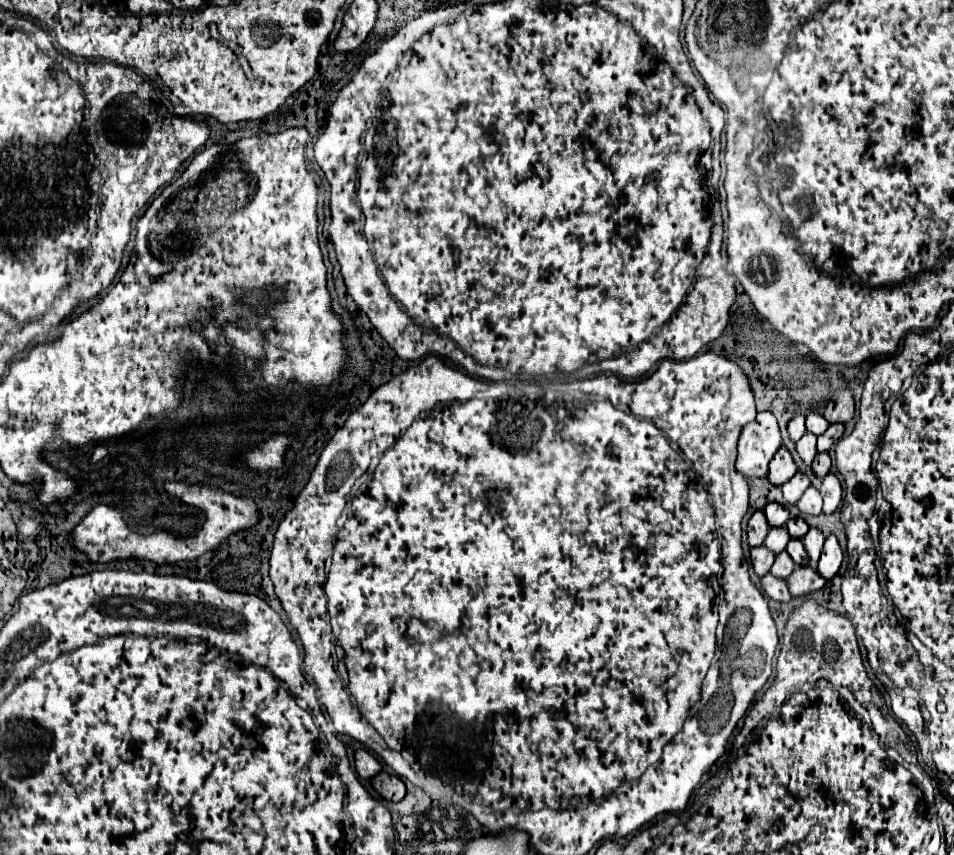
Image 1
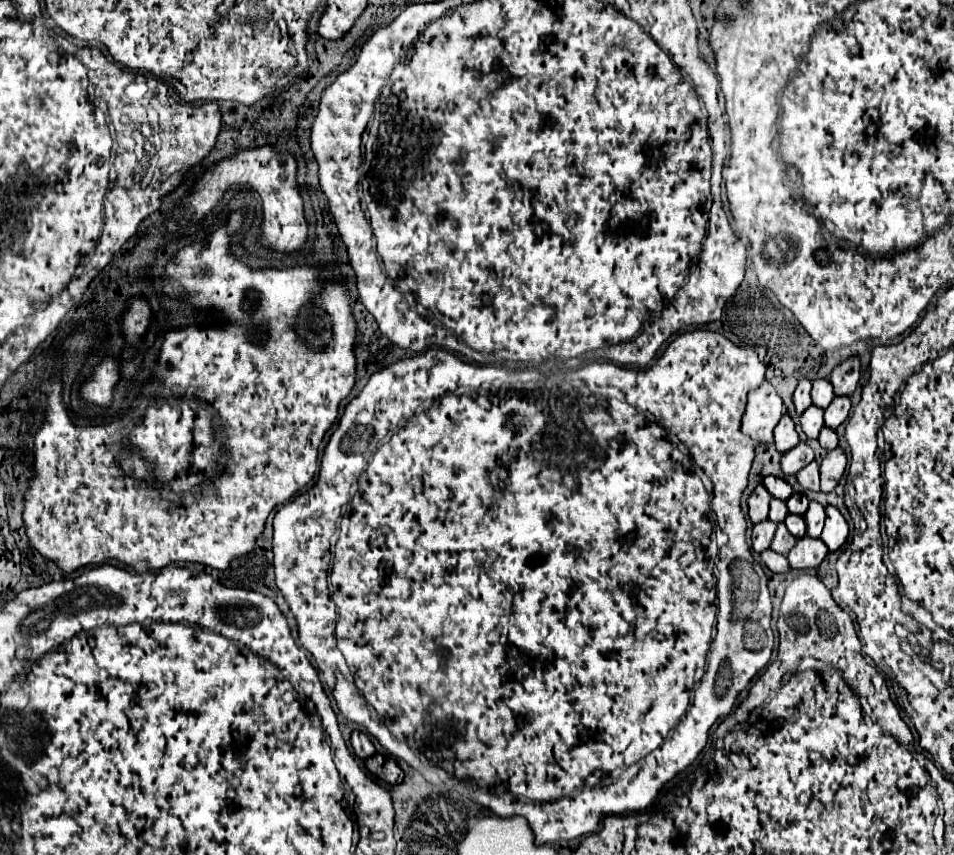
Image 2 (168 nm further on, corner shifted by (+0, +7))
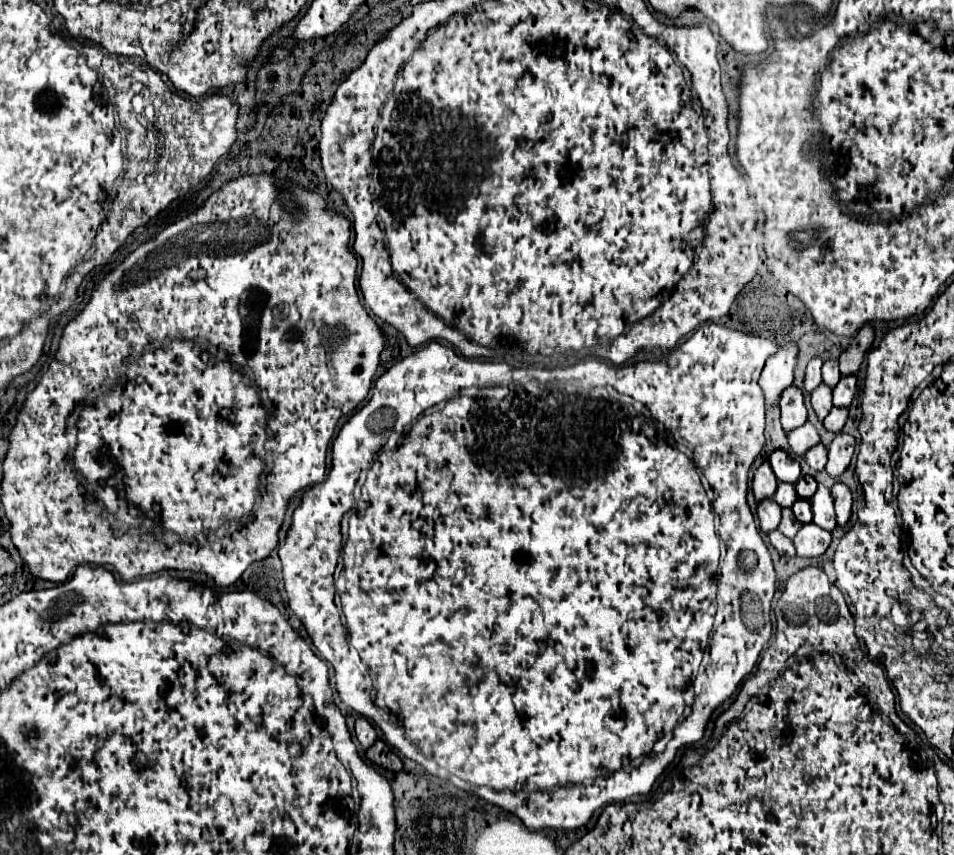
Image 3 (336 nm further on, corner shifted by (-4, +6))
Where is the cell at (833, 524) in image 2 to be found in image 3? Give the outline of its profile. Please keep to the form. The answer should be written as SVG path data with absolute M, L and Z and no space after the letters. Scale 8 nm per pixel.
M840 482L834 484L832 498L834 498L834 510L836 510L836 526L846 526L850 520L850 510L852 510L850 488Z

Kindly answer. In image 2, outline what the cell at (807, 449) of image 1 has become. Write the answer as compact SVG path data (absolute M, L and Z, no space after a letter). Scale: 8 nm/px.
M810 405L810 407L802 413L800 423L802 423L804 433L806 433L810 439L818 439L818 433L820 433L820 429L824 427L822 415L824 415L824 409L816 409L816 405Z

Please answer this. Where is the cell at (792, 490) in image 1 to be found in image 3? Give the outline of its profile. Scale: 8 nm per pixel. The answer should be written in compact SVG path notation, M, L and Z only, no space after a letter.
M806 422L804 426L800 426L798 430L788 434L788 442L790 442L790 448L792 448L792 456L802 458L810 448L820 444L820 436L818 436L816 428L810 422Z

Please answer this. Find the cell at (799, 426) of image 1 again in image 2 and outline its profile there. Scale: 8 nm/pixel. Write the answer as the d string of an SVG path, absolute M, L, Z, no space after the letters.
M802 379L794 391L794 405L796 405L796 413L800 415L802 409L806 409L808 405L812 405L810 399L810 389L812 389L812 381L810 379Z

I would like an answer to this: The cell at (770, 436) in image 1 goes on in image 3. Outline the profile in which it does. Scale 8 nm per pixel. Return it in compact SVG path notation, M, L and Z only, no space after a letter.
M786 344L774 356L768 358L760 376L760 388L764 392L766 406L776 406L780 402L782 392L792 384L796 354L798 348L794 344Z

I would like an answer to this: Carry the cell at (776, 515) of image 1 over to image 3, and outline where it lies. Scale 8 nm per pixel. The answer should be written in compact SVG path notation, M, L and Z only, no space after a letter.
M776 450L772 456L770 456L770 466L778 478L778 482L786 482L786 484L796 484L800 480L800 464L790 458L786 452L782 450Z

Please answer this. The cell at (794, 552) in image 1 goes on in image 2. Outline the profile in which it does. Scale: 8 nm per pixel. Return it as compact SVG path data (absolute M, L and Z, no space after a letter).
M788 513L788 517L786 517L786 527L788 527L788 531L794 535L794 537L804 537L806 535L806 521L804 521L804 517L802 515L794 515L794 513Z

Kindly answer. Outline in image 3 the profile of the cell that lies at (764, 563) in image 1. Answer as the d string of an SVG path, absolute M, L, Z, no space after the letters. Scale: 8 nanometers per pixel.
M774 498L762 500L758 504L758 520L760 520L762 534L770 534L772 530L778 528L778 524L780 524L780 506L774 502Z

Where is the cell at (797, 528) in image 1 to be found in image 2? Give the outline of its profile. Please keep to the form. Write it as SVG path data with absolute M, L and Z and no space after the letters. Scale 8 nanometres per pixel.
M794 493L794 495L786 501L786 505L788 505L788 511L790 511L790 513L804 515L806 509L808 509L808 497L806 497L804 493Z

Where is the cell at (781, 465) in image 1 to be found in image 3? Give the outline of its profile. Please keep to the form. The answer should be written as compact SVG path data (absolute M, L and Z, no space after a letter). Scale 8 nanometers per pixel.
M790 386L786 394L780 398L780 410L782 410L782 428L784 432L792 432L806 422L806 406L804 406L804 394L800 388Z

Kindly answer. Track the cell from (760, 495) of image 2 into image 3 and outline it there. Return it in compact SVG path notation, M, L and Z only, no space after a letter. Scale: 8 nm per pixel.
M764 462L756 474L754 474L754 480L752 480L752 490L754 490L754 498L756 502L762 502L766 498L772 498L774 492L776 492L776 486L778 486L778 480L774 478L774 472L770 470L770 464Z

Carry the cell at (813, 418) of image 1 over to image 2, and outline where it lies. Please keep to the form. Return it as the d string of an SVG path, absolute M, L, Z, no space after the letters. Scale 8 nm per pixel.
M816 379L814 387L812 387L812 403L826 409L830 405L830 401L834 399L834 387L830 385L828 379Z

